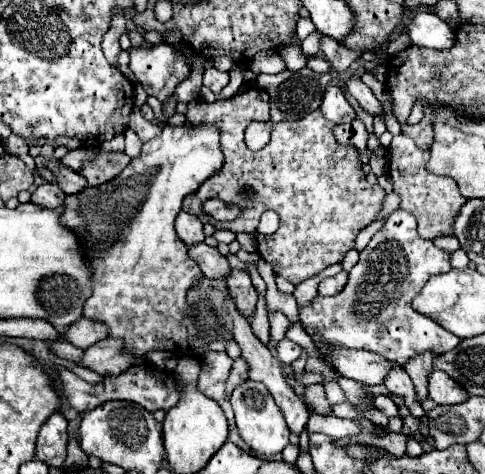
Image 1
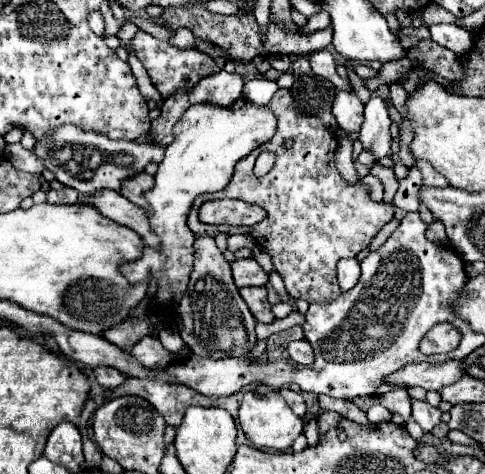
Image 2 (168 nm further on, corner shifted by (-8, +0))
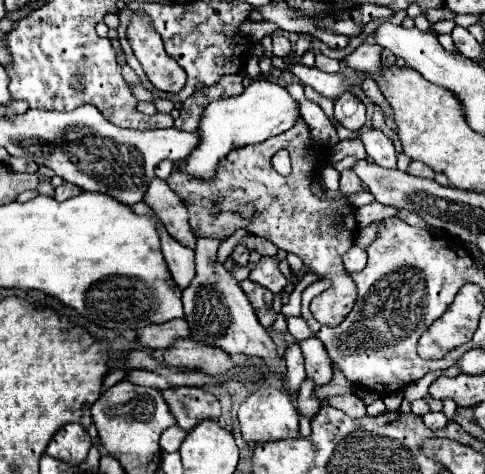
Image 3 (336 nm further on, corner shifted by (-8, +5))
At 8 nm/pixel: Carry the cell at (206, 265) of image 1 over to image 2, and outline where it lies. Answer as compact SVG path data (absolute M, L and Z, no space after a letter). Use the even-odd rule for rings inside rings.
M240 258L230 262L234 284L242 286L264 286L268 282L268 274L258 266L254 258Z

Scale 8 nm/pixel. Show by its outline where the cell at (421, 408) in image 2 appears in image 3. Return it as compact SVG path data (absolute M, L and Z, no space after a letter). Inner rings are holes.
M430 411L430 413L426 413L422 419L424 419L424 425L426 425L428 429L432 429L432 431L444 429L444 427L448 425L448 419L446 419L444 413L434 413L434 411Z

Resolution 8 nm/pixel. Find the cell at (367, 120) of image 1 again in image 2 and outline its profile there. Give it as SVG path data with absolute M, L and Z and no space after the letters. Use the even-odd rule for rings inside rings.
M320 50L320 52L312 54L310 56L310 66L312 66L314 74L328 78L338 90L350 90L350 80L340 78L336 74L336 64L334 64L334 58L332 58L332 54L328 50Z

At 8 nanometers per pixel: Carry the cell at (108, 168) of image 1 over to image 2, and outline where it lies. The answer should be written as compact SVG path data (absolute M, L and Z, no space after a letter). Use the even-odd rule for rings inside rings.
M140 172L136 176L130 176L128 180L124 180L124 184L120 186L120 194L124 194L130 202L134 202L140 208L148 208L148 202L144 200L144 190L150 190L154 184L154 178L146 172Z

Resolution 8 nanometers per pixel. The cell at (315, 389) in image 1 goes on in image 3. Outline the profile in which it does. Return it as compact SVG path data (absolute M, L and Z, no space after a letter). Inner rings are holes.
M346 393L346 395L336 395L328 399L328 405L334 409L344 411L350 417L364 417L366 415L366 405L362 403L362 399L354 393Z

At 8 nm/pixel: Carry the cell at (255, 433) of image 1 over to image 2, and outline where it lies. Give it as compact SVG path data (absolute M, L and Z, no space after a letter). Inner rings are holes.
M256 384L254 390L248 390L242 396L240 404L240 426L246 434L246 438L258 446L258 448L270 448L270 450L290 450L292 442L302 434L302 420L288 408L286 400L278 394L278 390L266 386L266 384Z

